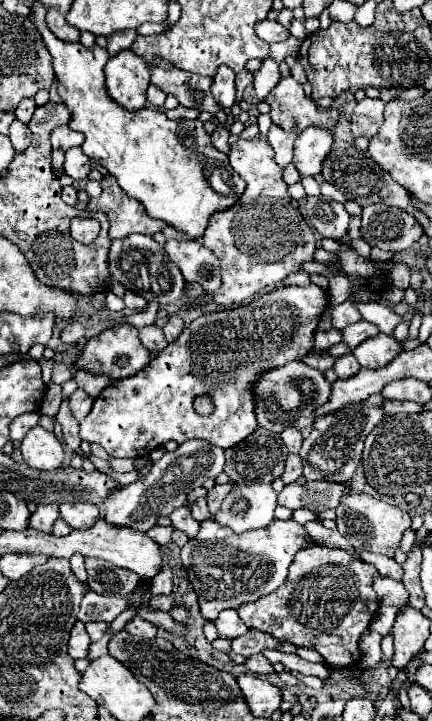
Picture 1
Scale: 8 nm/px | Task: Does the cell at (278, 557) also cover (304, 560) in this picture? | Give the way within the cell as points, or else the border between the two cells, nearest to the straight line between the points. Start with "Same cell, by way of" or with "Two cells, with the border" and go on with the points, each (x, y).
Two cells, with the border (248, 603), (270, 595), (283, 585), (287, 580), (289, 567), (294, 561), (294, 556), (302, 548), (316, 544)

